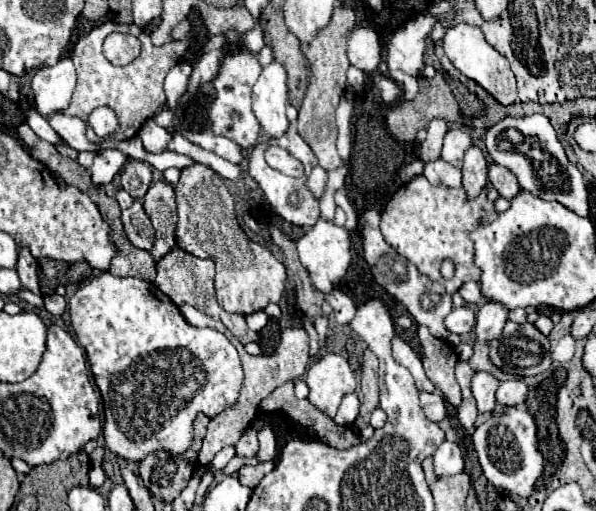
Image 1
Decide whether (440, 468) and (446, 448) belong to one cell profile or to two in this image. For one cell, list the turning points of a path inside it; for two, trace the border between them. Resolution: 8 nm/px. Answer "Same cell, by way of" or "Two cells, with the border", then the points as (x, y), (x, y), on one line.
Same cell, by way of (444, 458)

